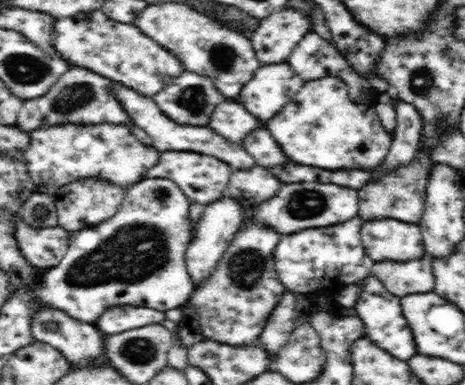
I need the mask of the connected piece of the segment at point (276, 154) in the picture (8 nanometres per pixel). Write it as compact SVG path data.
M257 129L249 133L243 147L249 151L249 155L255 157L257 165L261 167L269 169L269 167L281 167L289 163L289 159L285 159L285 153L281 151L281 147L277 145L277 141L271 137L267 129Z

